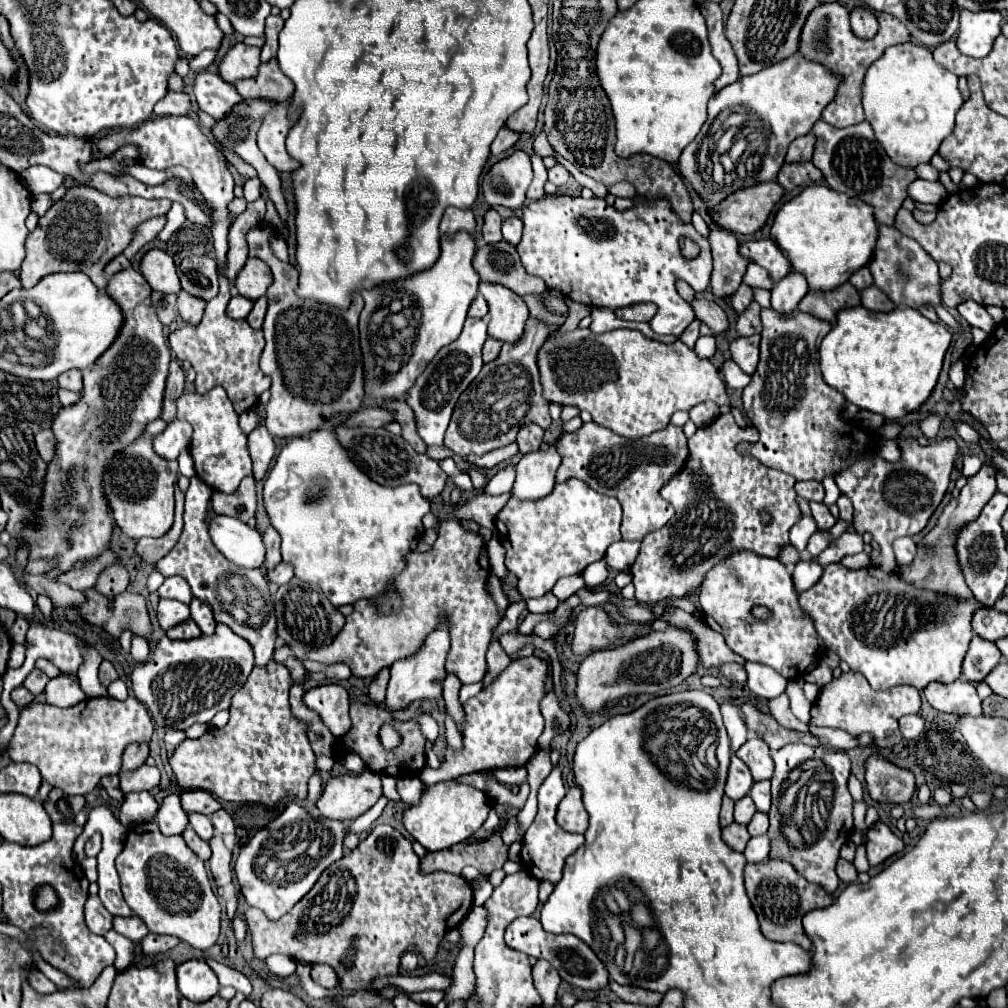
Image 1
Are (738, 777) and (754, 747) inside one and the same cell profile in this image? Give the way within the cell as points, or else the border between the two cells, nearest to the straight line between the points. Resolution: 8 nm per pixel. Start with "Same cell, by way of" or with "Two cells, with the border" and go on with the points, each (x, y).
Two cells, with the border (734, 754), (740, 758), (740, 761), (743, 761), (745, 764), (747, 764), (748, 769), (751, 771), (752, 777), (756, 781)

